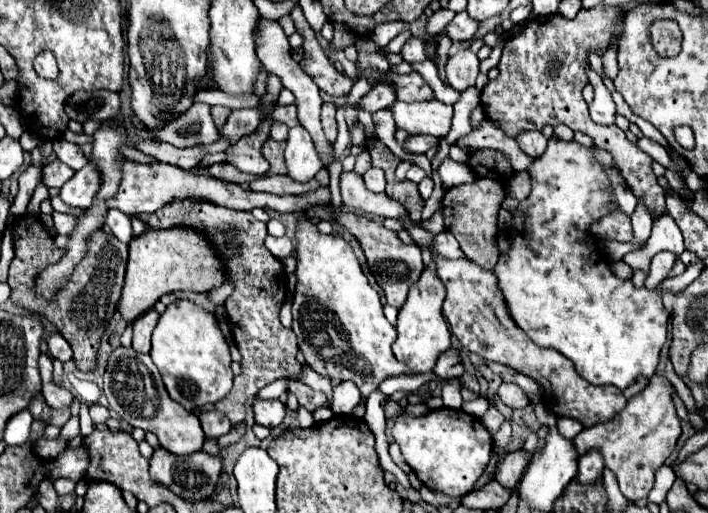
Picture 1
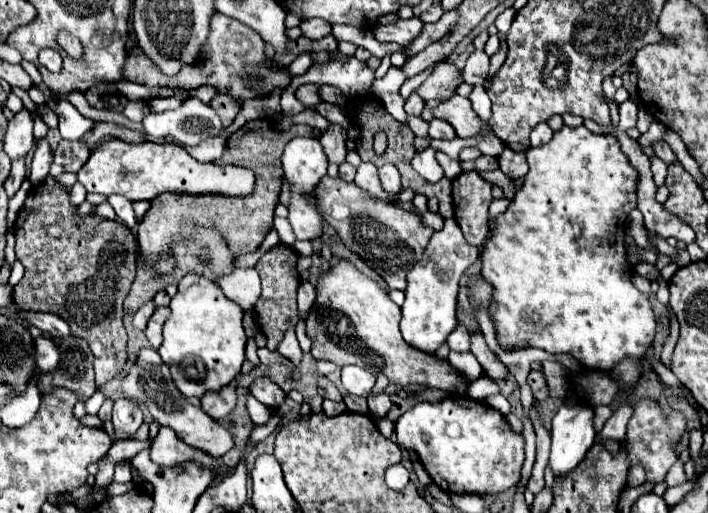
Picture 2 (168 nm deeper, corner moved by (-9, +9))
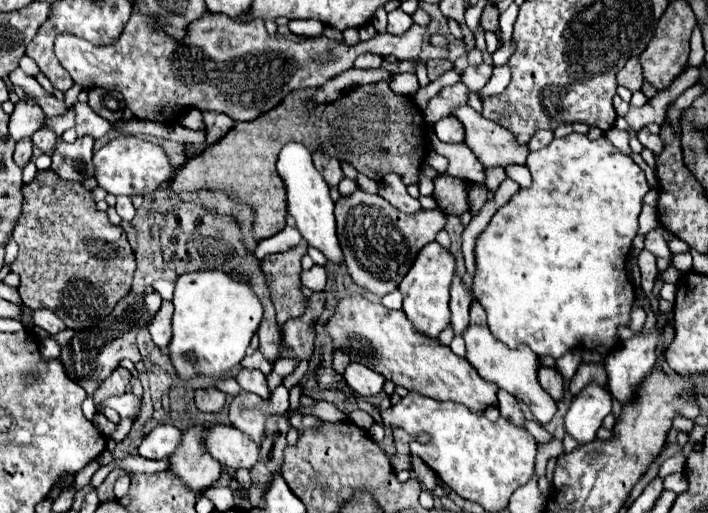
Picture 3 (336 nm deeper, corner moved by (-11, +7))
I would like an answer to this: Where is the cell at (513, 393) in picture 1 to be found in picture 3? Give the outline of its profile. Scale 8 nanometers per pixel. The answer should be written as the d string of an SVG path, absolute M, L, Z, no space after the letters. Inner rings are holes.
M542 366L540 372L538 372L538 382L544 390L548 390L548 394L554 398L554 400L560 400L562 398L562 392L564 392L564 378L562 374L556 370L556 368L548 368L548 366Z

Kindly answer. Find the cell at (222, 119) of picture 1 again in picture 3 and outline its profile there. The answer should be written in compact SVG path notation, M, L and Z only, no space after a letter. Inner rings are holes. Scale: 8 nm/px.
M204 112L204 122L206 122L206 142L208 142L208 146L216 144L234 126L232 118L218 114L218 112Z

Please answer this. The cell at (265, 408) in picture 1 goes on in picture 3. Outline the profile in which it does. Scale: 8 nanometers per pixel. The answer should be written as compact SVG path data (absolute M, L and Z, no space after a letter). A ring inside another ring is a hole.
M242 368L240 374L236 376L236 382L242 386L242 390L248 390L248 392L254 392L262 398L270 398L270 388L268 388L268 382L266 382L266 376L260 372L260 370L248 370L248 368Z

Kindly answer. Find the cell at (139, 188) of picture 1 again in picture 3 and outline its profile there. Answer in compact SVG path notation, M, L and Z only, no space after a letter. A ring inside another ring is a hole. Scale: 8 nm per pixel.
M120 134L118 138L110 140L104 148L100 148L94 154L94 178L98 180L98 186L102 186L106 192L114 196L134 196L134 194L150 194L154 192L172 172L170 160L164 154L164 150L158 144L152 144L148 140L142 140L138 136L126 136Z

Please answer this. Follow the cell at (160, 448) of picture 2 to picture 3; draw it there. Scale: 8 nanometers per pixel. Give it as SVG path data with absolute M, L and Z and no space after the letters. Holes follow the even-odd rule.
M156 426L142 438L138 454L150 460L162 460L164 456L172 456L180 444L180 436L182 432L174 426Z

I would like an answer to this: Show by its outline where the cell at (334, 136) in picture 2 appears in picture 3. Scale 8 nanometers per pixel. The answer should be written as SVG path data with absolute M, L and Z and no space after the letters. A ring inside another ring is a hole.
M316 152L312 158L314 158L314 166L316 166L316 170L320 172L320 176L324 178L324 182L326 182L330 188L338 186L340 180L344 178L342 168L340 168L340 162L334 160L334 158L324 156L322 152Z

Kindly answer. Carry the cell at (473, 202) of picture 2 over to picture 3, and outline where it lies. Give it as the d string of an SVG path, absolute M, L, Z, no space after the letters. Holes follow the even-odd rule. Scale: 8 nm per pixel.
M470 184L468 198L470 198L472 214L478 214L478 210L484 206L484 202L488 200L488 198L486 198L486 194L488 194L488 188L486 188L484 184Z

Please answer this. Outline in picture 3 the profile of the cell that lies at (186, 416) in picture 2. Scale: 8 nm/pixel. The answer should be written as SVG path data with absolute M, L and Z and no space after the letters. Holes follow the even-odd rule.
M216 426L206 432L208 452L226 468L252 470L258 462L258 446L252 438L232 426Z

